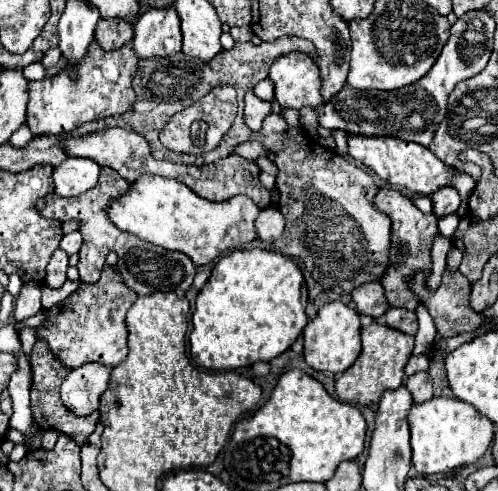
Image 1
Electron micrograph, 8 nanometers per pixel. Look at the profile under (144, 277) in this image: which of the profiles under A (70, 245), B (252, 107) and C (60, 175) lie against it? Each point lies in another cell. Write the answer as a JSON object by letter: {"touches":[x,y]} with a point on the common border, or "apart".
{"A":{"touches":[82,240]},"B":"apart","C":{"touches":[84,191]}}

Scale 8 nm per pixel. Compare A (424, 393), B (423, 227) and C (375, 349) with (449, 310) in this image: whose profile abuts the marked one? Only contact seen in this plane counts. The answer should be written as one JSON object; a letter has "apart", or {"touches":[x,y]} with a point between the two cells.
{"A":"apart","B":{"touches":[422,270]},"C":"apart"}

